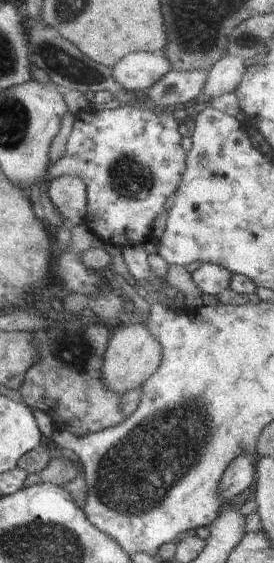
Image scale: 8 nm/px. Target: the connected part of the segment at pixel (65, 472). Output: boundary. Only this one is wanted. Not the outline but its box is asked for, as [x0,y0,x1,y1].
[23,457,78,488]

